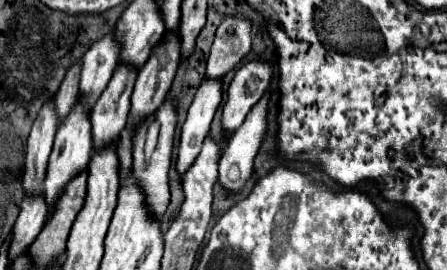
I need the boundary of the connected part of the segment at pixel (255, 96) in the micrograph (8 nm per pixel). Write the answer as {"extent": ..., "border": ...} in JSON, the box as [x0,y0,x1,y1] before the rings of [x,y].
{"extent":[222,61,272,141],"border":[[[250,61],[236,71],[230,87],[228,99],[222,109],[222,141],[228,141],[230,135],[244,123],[250,109],[256,101],[262,99],[272,77],[272,67],[268,63]]]}

